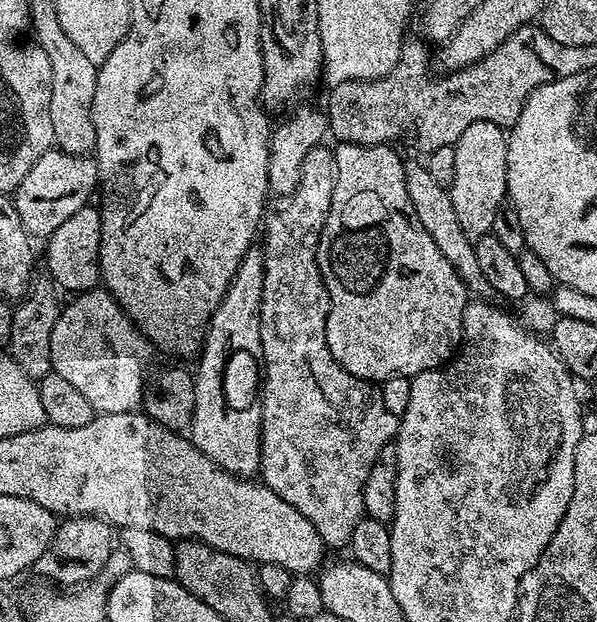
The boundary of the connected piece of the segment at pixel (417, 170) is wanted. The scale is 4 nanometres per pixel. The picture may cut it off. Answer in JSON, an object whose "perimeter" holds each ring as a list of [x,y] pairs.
{"perimeter":[[[408,162],[404,166],[403,173],[405,175],[405,189],[409,193],[413,213],[417,213],[417,221],[421,221],[425,233],[429,233],[429,237],[433,237],[437,249],[441,249],[445,261],[449,261],[449,265],[453,265],[457,277],[461,277],[461,281],[467,286],[468,292],[472,296],[490,300],[493,295],[491,286],[489,281],[485,281],[480,267],[477,266],[474,242],[465,233],[465,229],[461,229],[461,221],[457,217],[456,211],[453,210],[450,190],[444,184],[437,182],[433,178],[433,173],[429,173],[429,169],[422,162]]]}

